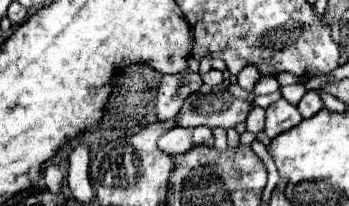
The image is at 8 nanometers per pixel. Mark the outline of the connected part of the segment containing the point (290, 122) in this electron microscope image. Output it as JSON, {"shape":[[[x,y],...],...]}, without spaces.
{"shape":[[[279,99],[277,103],[267,107],[267,119],[265,119],[265,133],[269,135],[269,139],[273,139],[275,135],[289,131],[291,127],[295,127],[303,117],[299,115],[297,107],[287,103],[285,99]]]}

